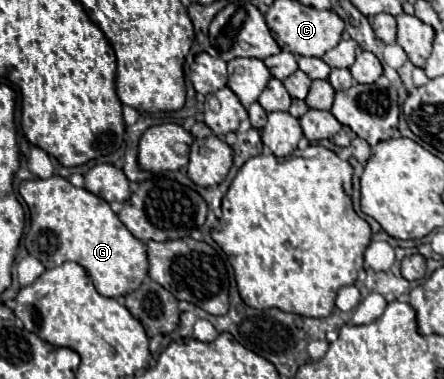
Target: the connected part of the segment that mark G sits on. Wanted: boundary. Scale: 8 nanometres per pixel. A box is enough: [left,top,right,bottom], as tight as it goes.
[20,175,148,297]

